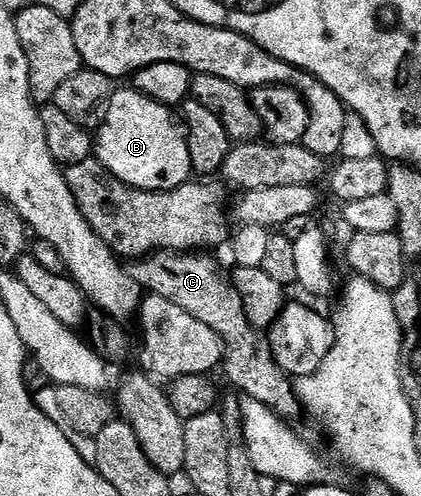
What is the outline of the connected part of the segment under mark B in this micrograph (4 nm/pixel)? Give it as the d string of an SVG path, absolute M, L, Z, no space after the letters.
M118 89L114 97L108 102L108 112L104 114L104 121L100 124L94 135L94 155L100 164L118 181L122 181L131 187L137 187L139 191L172 191L176 187L189 182L193 178L190 149L187 148L185 128L176 124L173 108L164 107L158 101L146 97L141 91L135 89Z

